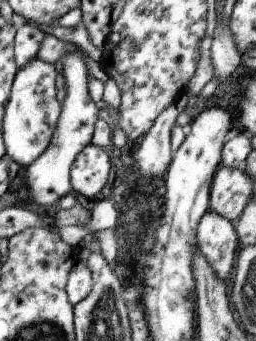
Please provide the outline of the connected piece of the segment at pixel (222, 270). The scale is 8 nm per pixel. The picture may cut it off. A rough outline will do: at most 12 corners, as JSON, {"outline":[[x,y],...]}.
{"outline":[[207,209],[196,238],[229,282],[240,249],[232,221]]}

